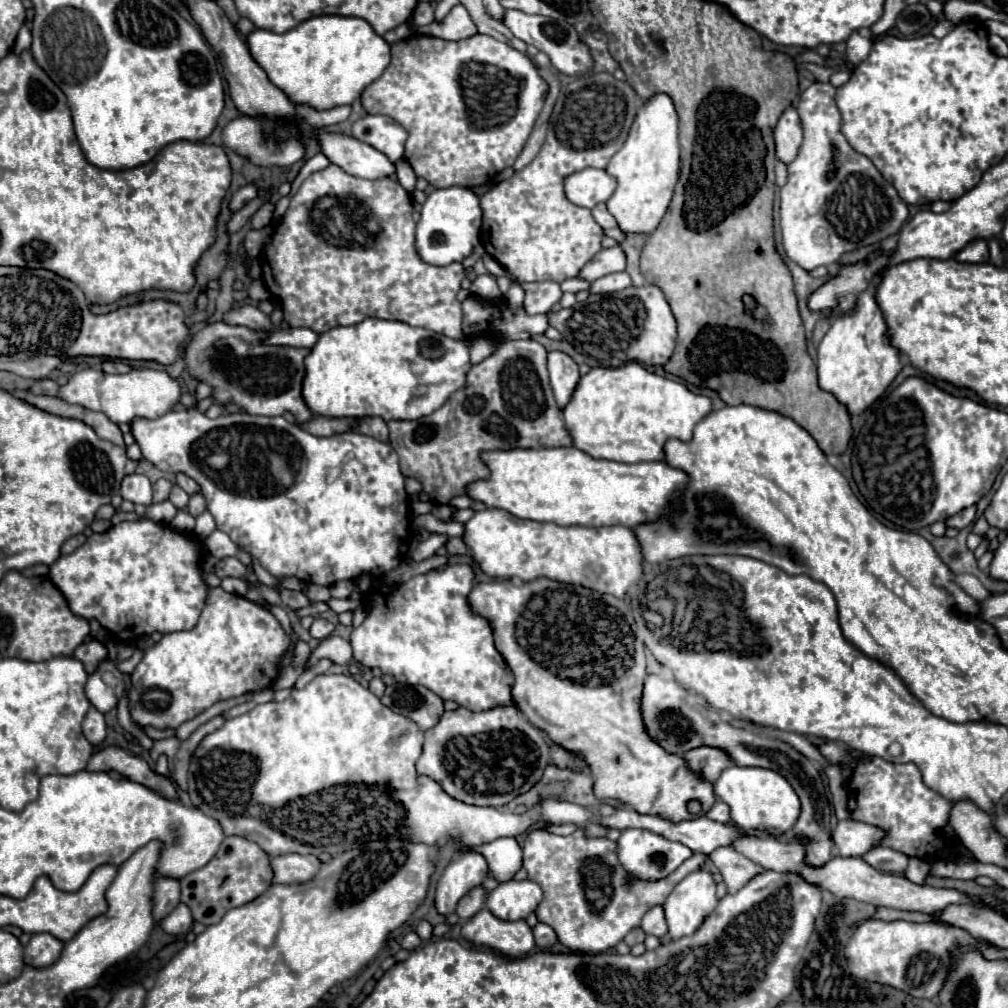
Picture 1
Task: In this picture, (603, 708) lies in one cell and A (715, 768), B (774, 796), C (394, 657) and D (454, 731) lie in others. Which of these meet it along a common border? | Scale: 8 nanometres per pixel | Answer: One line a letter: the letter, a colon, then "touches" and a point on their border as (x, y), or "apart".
A: touches (696, 770)
B: touches (713, 791)
C: touches (493, 642)
D: touches (531, 722)

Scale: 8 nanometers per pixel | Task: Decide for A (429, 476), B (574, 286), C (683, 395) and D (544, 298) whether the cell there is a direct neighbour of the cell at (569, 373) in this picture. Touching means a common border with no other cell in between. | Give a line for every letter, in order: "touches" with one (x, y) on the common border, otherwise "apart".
A: touches (550, 382)
B: apart
C: touches (572, 392)
D: apart

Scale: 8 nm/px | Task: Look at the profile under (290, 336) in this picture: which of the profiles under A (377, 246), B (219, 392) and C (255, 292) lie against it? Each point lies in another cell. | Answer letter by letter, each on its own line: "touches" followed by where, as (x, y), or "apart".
A: touches (306, 327)
B: touches (281, 345)
C: apart

